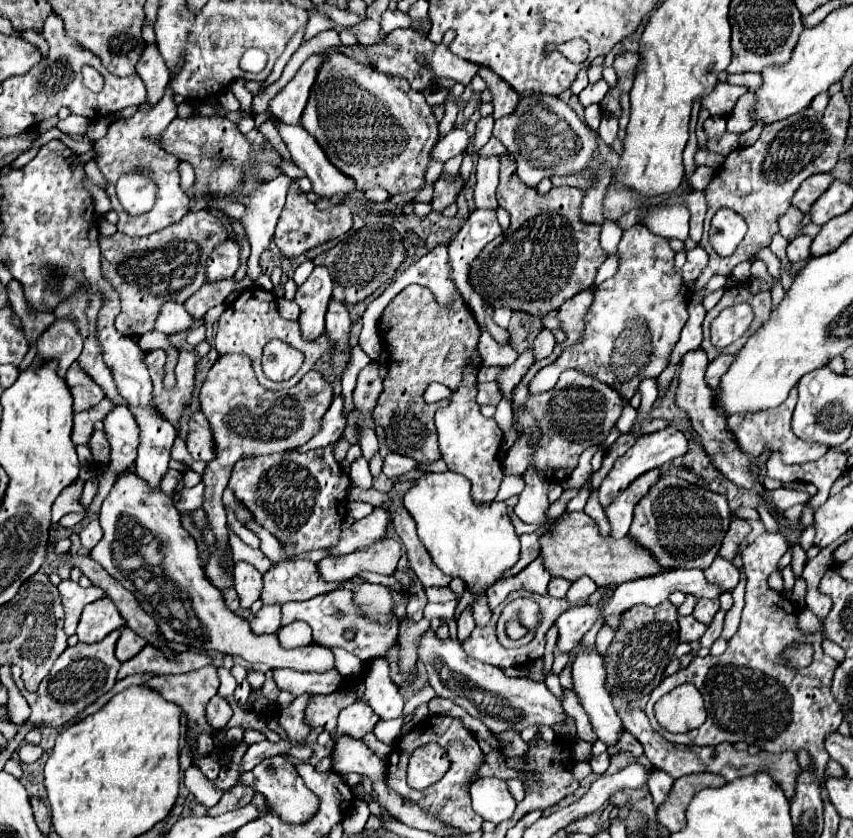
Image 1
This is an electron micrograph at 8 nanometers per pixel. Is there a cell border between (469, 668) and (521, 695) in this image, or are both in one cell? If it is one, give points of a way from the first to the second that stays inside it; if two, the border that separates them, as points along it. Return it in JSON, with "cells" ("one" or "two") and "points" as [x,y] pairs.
{"cells":"one","points":[[495,687]]}

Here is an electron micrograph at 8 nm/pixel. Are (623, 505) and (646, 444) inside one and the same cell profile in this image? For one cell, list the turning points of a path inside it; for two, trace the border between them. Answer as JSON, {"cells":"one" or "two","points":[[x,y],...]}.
{"cells":"two","points":[[604,508],[609,507],[643,473],[657,467],[663,468]]}

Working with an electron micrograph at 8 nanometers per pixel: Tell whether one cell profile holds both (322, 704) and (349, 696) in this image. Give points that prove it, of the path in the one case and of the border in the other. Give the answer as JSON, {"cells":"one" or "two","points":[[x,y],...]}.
{"cells":"one","points":[[335,696]]}

